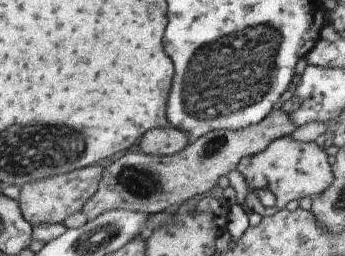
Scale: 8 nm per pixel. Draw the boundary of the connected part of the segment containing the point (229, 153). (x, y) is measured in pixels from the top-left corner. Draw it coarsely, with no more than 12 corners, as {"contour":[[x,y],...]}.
{"contour":[[298,125],[210,131],[170,156],[129,151],[83,204],[159,214],[217,185]]}

